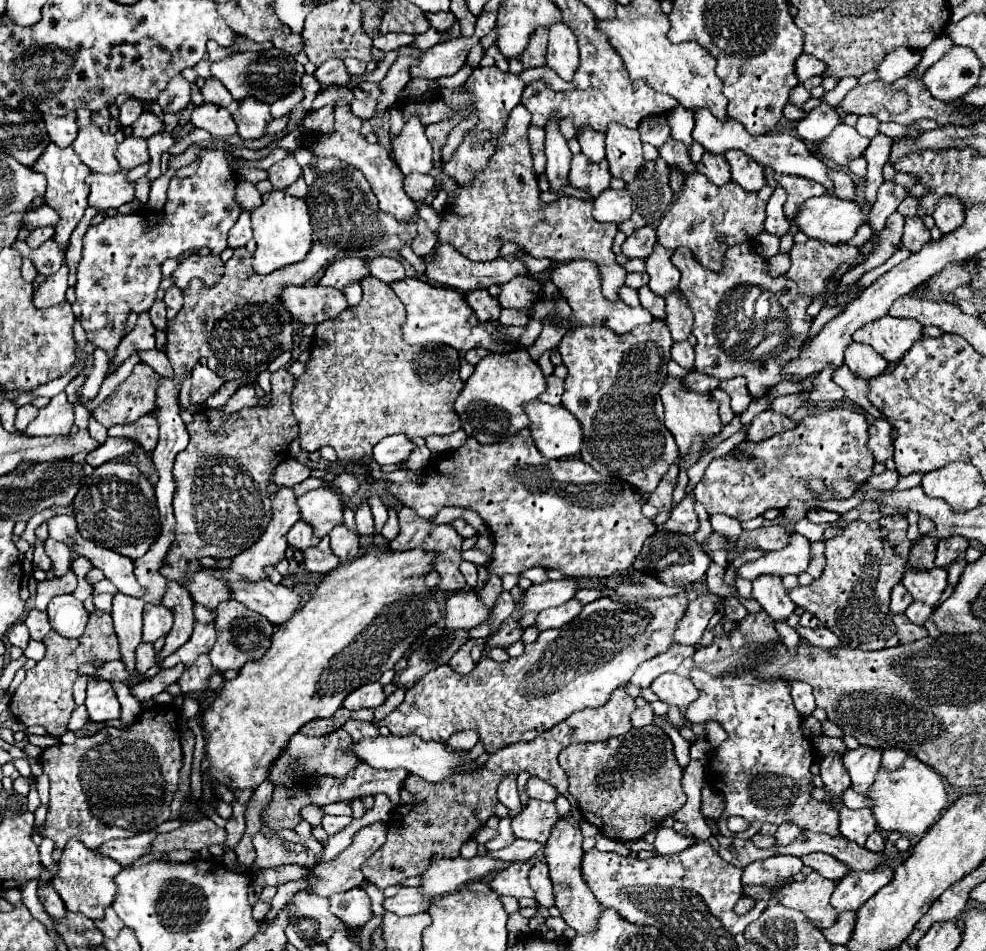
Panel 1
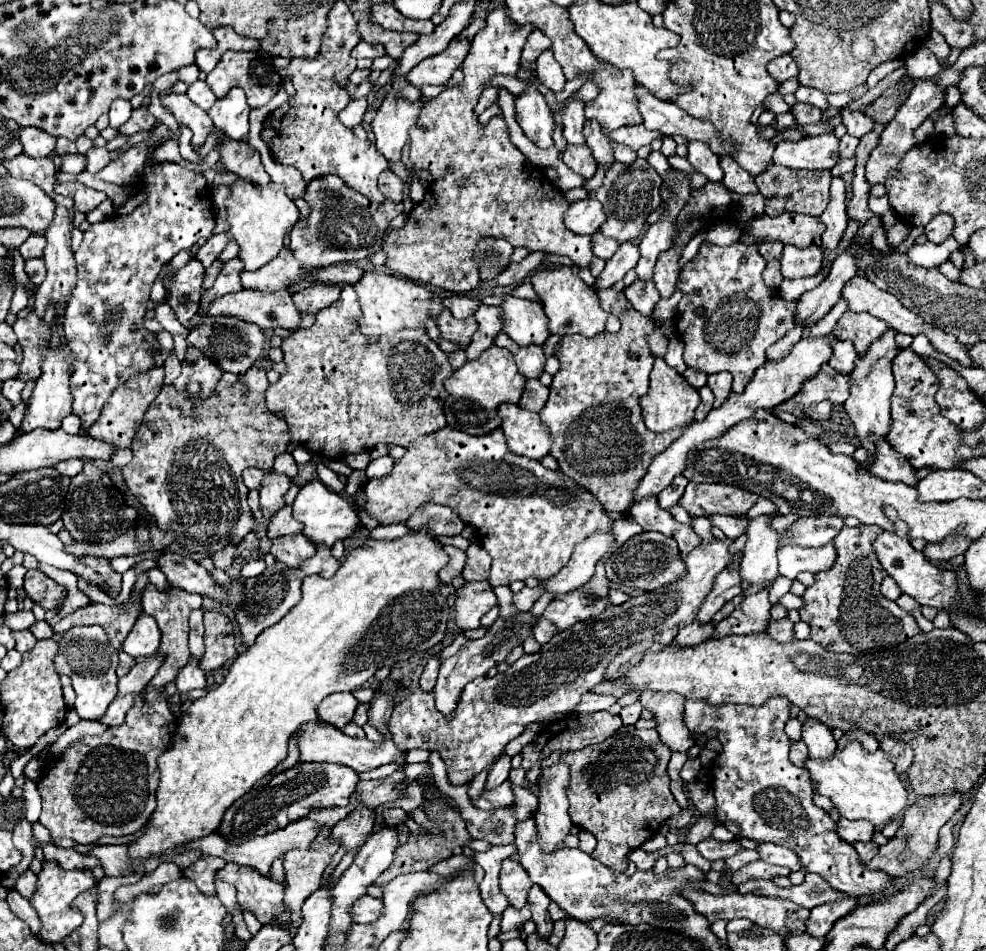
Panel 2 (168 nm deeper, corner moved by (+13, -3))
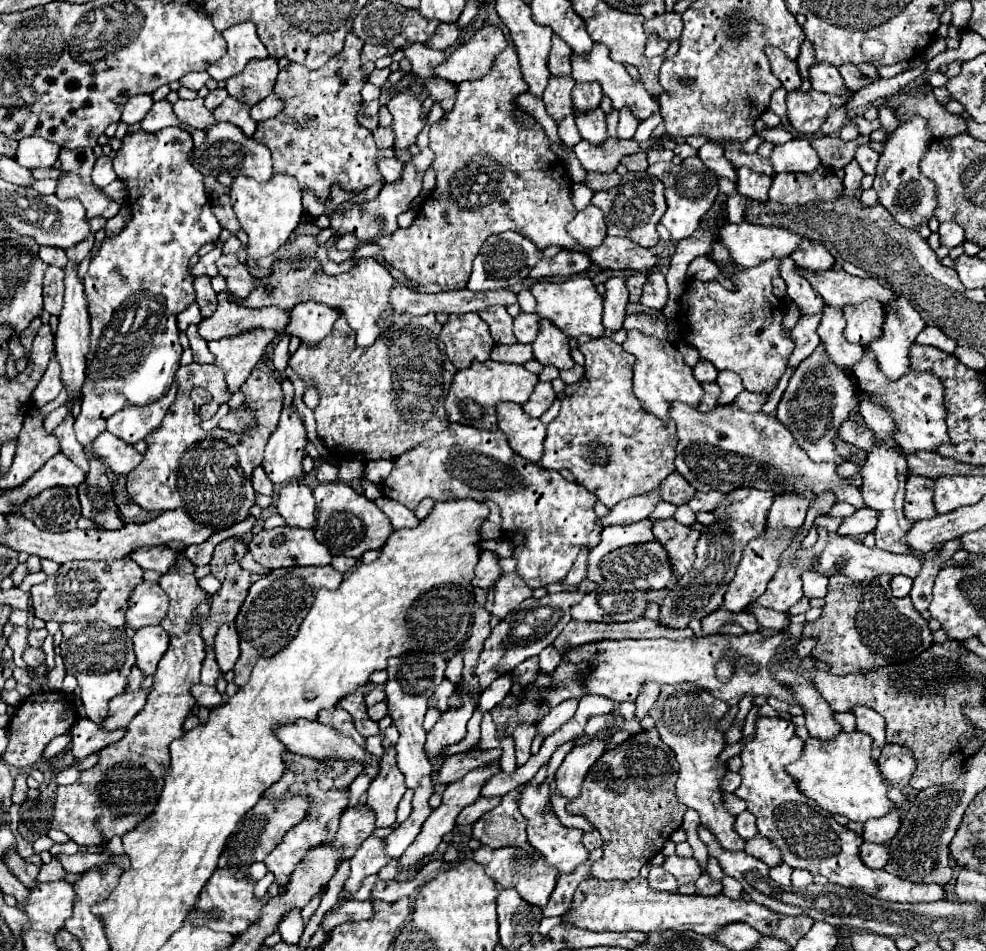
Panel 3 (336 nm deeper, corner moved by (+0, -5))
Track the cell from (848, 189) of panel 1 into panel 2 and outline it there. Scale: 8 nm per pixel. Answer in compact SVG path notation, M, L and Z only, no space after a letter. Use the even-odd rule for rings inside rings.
M773 164L767 172L755 177L755 183L759 192L767 198L764 212L773 217L784 211L799 212L819 216L827 208L831 196L829 196L829 184L831 184L831 172L829 170L793 170L779 164Z

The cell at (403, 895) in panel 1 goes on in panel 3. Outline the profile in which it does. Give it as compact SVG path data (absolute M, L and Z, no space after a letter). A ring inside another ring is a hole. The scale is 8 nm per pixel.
M366 900L366 902L342 902L336 910L332 910L332 914L328 914L328 918L322 920L320 926L324 926L324 930L332 930L334 926L340 926L348 920L368 920L374 916L374 908L372 908L372 902Z

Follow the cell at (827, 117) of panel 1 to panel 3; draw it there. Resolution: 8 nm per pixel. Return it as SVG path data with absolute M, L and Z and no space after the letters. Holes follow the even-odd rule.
M792 90L786 94L786 106L788 106L788 120L792 128L798 134L814 134L820 130L828 114L845 105L848 101L847 95L832 96L816 90Z

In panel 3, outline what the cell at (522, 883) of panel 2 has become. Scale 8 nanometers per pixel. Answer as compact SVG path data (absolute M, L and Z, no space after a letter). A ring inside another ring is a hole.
M530 844L524 848L488 848L488 846L480 846L478 850L472 852L474 862L484 867L486 874L494 878L502 888L516 888L516 892L528 902L543 908L548 904L548 898L556 886L556 878L558 878L558 870L552 866L546 866L542 854L538 850L534 850Z

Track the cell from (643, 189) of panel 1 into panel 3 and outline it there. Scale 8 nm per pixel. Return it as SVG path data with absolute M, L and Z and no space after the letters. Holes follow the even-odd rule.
M628 172L622 176L618 186L606 192L596 192L590 204L598 206L604 212L604 222L610 236L626 236L644 248L652 248L658 244L660 236L656 232L656 224L666 212L664 186L658 178L652 178L646 172Z

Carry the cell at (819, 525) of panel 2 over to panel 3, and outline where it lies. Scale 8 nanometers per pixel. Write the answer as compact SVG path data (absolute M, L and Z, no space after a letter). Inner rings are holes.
M860 508L856 510L854 516L846 518L844 524L838 528L840 536L858 536L858 534L868 534L876 528L878 522L878 510L872 508Z

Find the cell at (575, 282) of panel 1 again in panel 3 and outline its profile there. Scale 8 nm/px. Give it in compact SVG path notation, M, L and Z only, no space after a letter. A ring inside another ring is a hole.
M576 276L566 282L536 282L530 288L536 298L536 314L544 320L550 320L558 330L562 330L568 338L578 338L580 334L588 334L592 338L600 338L604 334L602 326L602 298L596 292L594 284L586 276Z

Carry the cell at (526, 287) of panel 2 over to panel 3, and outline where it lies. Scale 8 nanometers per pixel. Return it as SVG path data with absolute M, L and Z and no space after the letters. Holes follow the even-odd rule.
M524 288L524 290L520 290L517 294L517 302L520 304L520 310L525 313L534 313L536 307L536 300L534 300L534 296Z

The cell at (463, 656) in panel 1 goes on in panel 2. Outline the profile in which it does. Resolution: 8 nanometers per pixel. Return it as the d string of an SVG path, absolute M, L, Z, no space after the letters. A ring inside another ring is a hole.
M497 586L497 588L493 588L493 592L495 592L499 606L501 606L497 622L489 628L489 632L483 638L469 640L463 648L457 650L457 654L453 654L451 658L445 658L441 668L439 668L437 684L435 684L435 704L437 704L437 710L447 714L447 718L453 714L455 702L457 702L457 698L467 682L475 680L477 676L485 676L491 666L497 666L499 662L505 660L505 656L509 654L509 650L513 646L523 644L523 640L531 636L531 622L535 618L529 612L511 610L511 590L507 586Z

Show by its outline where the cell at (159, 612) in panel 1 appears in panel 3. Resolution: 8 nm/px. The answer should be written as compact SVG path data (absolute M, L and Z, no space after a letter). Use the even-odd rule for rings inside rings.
M148 626L136 630L134 638L134 652L136 652L136 666L146 674L154 674L160 658L168 650L168 634L162 626Z

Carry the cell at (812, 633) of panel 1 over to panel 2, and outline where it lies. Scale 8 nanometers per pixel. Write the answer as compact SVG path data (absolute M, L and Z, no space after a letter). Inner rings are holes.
M783 618L775 624L769 622L769 628L767 632L777 640L777 642L791 642L795 640L795 632L793 632L793 622L789 618Z

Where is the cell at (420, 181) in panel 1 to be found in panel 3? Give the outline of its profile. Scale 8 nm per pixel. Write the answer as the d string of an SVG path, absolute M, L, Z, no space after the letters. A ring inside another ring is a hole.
M384 158L384 160L380 160L378 166L380 166L380 174L384 174L384 180L388 184L396 182L402 174L402 168L404 168L404 164L398 158Z

